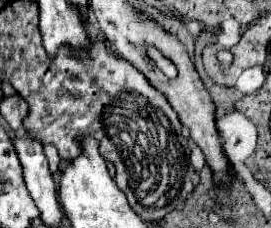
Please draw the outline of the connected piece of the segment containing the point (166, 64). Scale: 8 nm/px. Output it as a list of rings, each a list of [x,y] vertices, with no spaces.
[[[151,47],[151,51],[149,51],[149,55],[151,55],[151,59],[155,61],[155,65],[167,75],[167,77],[175,77],[177,75],[177,69],[175,69],[175,65],[169,61],[169,59],[165,59],[165,57],[161,57],[159,55],[159,51],[155,51],[153,47]]]

